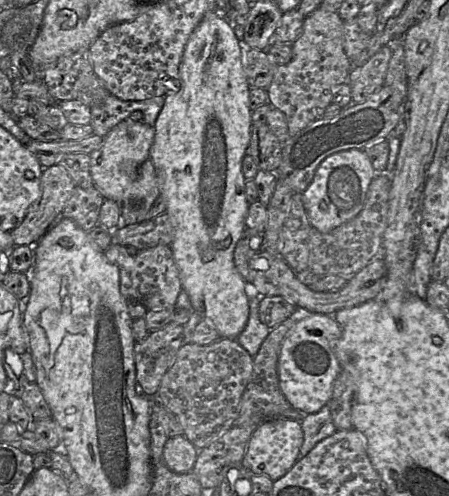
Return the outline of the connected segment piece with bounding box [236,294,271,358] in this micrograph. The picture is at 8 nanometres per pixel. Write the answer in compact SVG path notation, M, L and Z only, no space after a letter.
M258 296L249 299L249 317L243 331L239 334L236 341L253 358L258 353L263 341L269 335L271 329L261 322L259 317L259 305L262 297Z

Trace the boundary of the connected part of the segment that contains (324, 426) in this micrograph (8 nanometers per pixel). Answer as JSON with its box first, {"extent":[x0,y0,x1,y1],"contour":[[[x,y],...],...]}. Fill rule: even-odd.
{"extent":[297,405,337,461],"contour":[[[327,405],[323,406],[316,413],[303,414],[301,428],[303,430],[304,440],[297,456],[297,461],[304,458],[317,443],[337,431]]]}

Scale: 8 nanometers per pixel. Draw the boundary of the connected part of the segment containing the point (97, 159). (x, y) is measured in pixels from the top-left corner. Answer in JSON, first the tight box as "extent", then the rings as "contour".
{"extent":[89,117,154,205],"contour":[[[128,117],[110,130],[99,149],[89,154],[92,179],[104,200],[111,199],[121,205],[126,190],[137,178],[139,166],[150,159],[154,135],[154,127]]]}

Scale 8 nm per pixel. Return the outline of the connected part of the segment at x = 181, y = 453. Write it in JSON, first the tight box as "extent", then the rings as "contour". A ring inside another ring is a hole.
{"extent":[163,435,198,473],"contour":[[[184,435],[169,437],[163,448],[163,460],[171,471],[188,473],[194,467],[198,451]]]}

